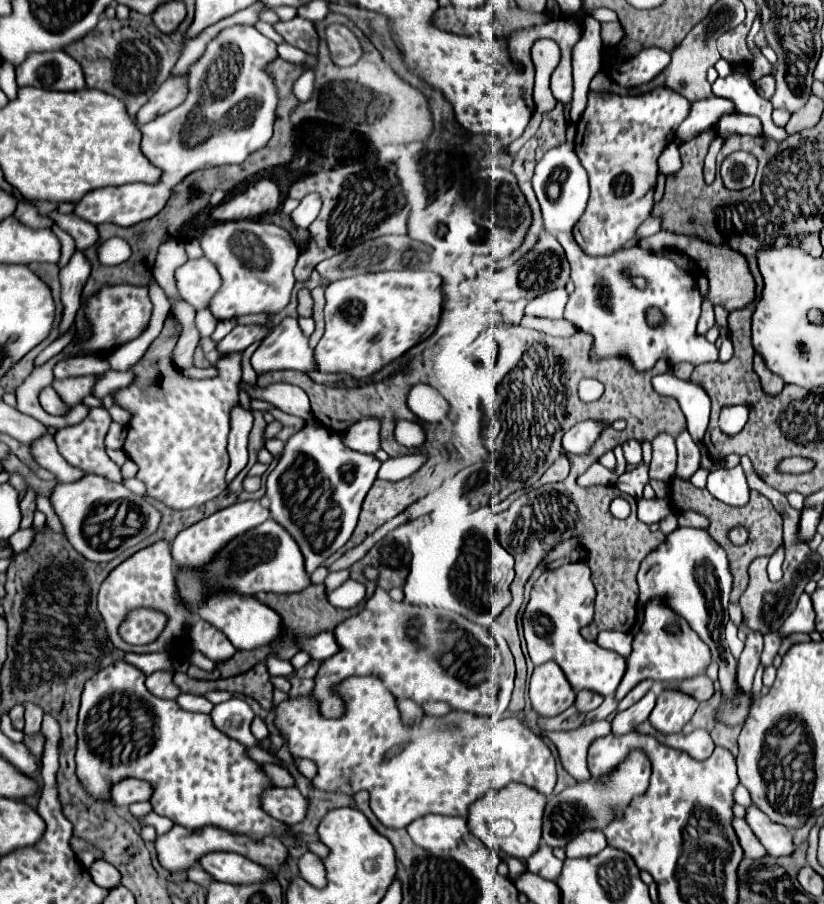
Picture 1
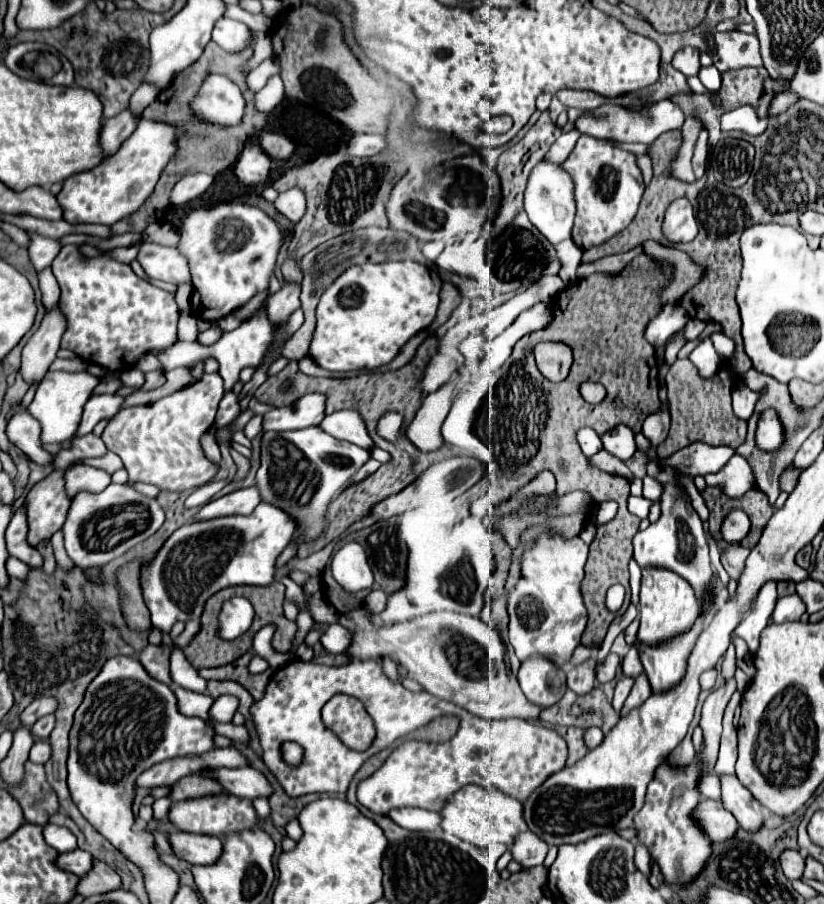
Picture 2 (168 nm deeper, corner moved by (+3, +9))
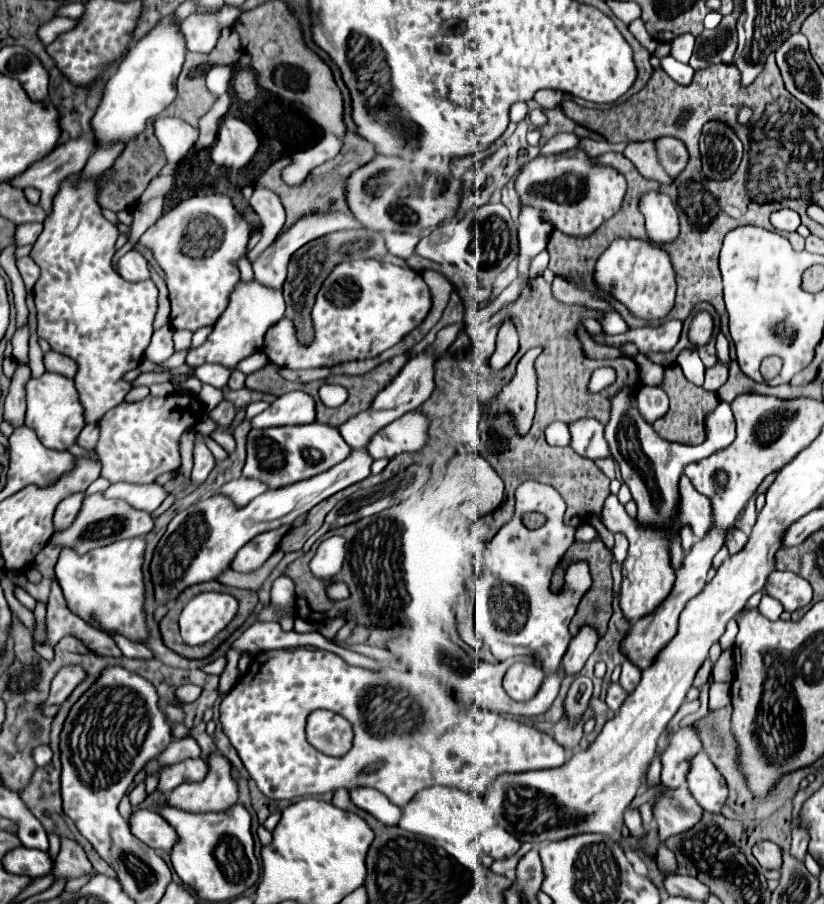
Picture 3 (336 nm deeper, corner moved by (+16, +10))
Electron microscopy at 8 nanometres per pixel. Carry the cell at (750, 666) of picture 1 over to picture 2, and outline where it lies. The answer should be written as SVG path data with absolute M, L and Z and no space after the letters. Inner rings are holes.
M735 678L723 680L719 684L717 690L713 690L705 704L703 704L703 714L701 714L701 722L699 726L703 728L703 738L705 738L705 750L701 754L697 754L699 760L705 762L707 772L713 772L715 760L717 760L717 752L719 752L719 738L721 738L721 720L723 720L723 712L725 706L731 698L731 694L737 690L737 682Z

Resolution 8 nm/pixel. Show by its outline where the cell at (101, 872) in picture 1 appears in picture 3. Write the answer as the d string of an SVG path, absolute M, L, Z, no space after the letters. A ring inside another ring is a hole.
M16 847L8 851L2 859L2 865L12 875L26 875L26 877L42 877L50 873L52 861L48 853L28 849L28 847Z

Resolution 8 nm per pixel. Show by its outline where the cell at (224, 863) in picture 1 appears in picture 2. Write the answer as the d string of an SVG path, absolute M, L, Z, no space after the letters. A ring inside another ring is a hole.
M185 832L169 834L177 858L189 864L215 864L223 854L223 842L217 836L193 836Z

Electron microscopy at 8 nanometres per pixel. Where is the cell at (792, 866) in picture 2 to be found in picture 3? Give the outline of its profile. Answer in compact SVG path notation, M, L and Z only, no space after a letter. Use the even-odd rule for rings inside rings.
M758 841L752 847L752 855L756 857L756 861L760 863L762 869L776 869L780 867L780 847L772 841Z

